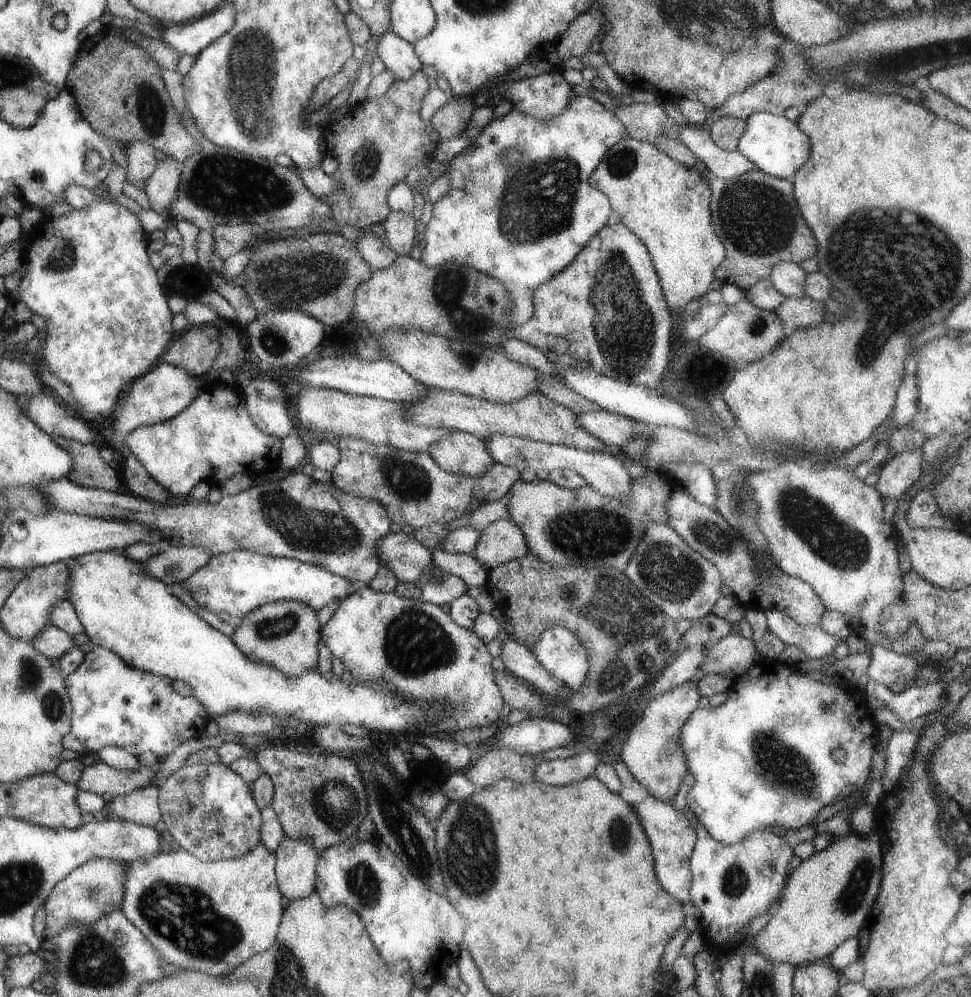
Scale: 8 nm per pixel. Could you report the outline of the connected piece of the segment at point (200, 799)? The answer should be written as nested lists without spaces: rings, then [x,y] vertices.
[[[221,763],[183,765],[158,786],[158,807],[164,827],[197,860],[239,858],[259,843],[259,809],[242,780]]]

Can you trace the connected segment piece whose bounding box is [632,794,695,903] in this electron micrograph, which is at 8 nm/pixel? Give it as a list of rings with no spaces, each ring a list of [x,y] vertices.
[[[649,794],[641,802],[633,804],[632,807],[649,843],[654,873],[659,886],[673,900],[680,903],[690,902],[688,890],[691,872],[689,872],[687,860],[689,860],[695,844],[694,825],[690,823],[689,817],[681,811],[676,811],[669,803],[661,802]]]

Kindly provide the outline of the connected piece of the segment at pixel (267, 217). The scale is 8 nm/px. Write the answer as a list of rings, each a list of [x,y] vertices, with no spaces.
[[[159,69],[163,87],[167,91],[171,105],[182,118],[183,128],[193,138],[197,138],[201,150],[191,154],[180,170],[177,196],[171,202],[168,214],[173,222],[187,220],[199,230],[212,230],[213,226],[237,225],[241,222],[253,222],[258,229],[281,231],[303,226],[317,226],[327,230],[327,233],[341,235],[351,242],[357,238],[359,228],[335,226],[329,214],[329,206],[305,188],[301,176],[295,166],[280,166],[275,161],[265,158],[247,156],[238,150],[218,147],[205,140],[199,134],[191,119],[183,99],[184,76],[173,70]]]

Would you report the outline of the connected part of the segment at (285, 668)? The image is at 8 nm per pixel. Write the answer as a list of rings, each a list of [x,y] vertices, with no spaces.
[[[283,600],[264,604],[240,619],[235,632],[229,636],[237,650],[253,662],[275,666],[283,676],[295,678],[317,664],[317,642],[321,639],[317,612],[303,602]]]

